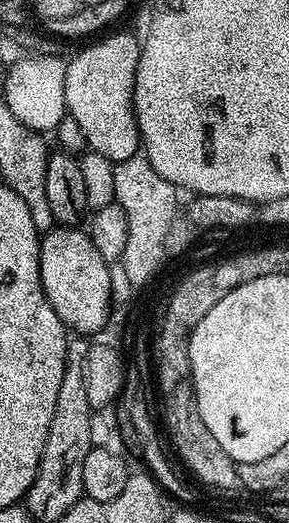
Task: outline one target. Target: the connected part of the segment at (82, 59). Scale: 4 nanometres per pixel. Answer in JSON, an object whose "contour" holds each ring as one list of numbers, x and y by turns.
{"contour":[[126,32,114,34,78,53,66,64,66,106,70,118,76,122,81,134,88,142,87,147,112,163,128,160,139,153,140,130,133,112,133,80,136,79,141,43]]}

